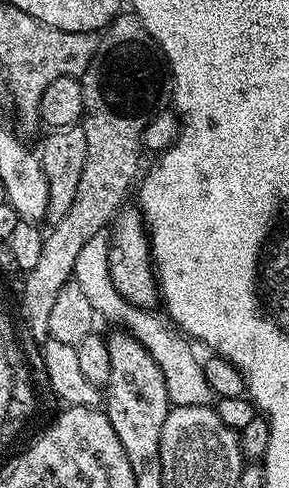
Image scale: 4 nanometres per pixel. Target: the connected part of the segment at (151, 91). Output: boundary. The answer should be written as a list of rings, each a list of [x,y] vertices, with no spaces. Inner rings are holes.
[[[117,16],[97,40],[92,62],[79,78],[84,100],[82,124],[86,131],[86,164],[82,167],[78,195],[74,195],[70,211],[54,222],[52,230],[47,230],[37,266],[23,274],[20,317],[39,339],[48,337],[50,311],[58,300],[58,291],[73,280],[75,259],[82,247],[103,234],[125,204],[124,196],[131,185],[133,188],[141,172],[144,132],[154,111],[172,101],[170,70],[156,41],[136,16],[124,16]]]

